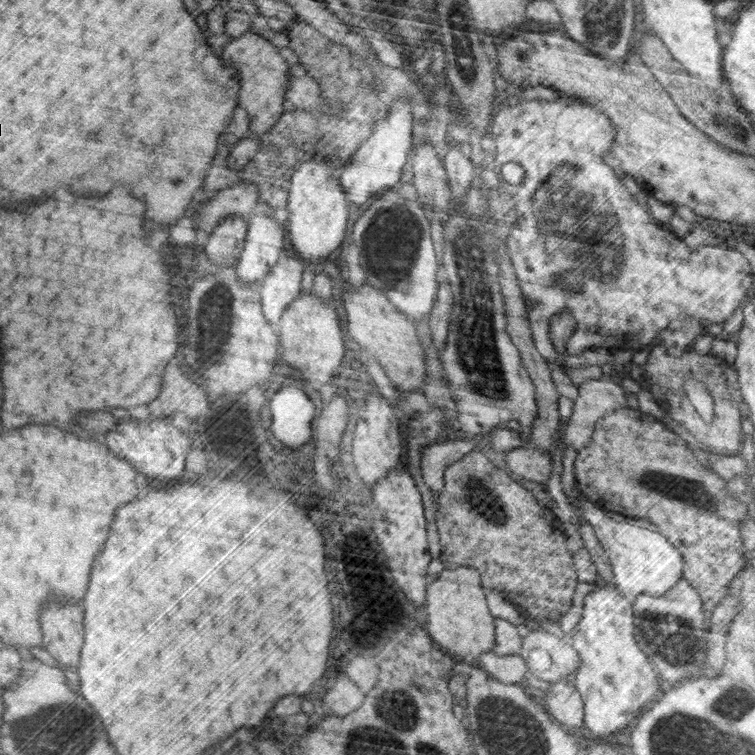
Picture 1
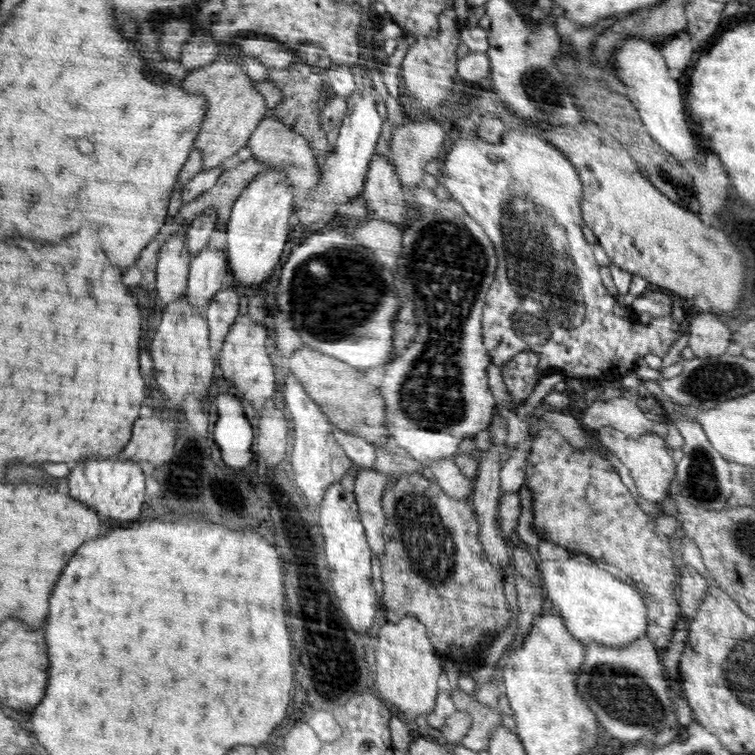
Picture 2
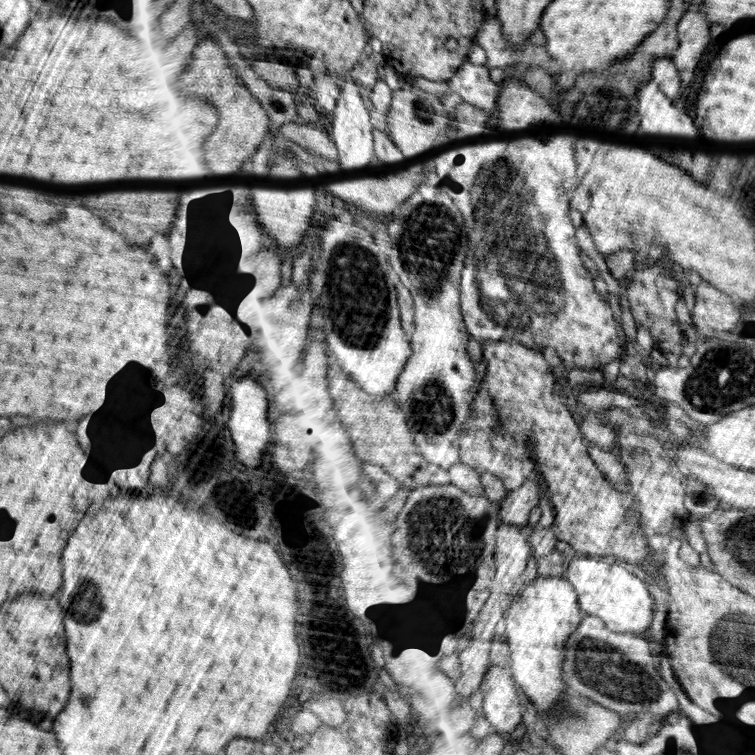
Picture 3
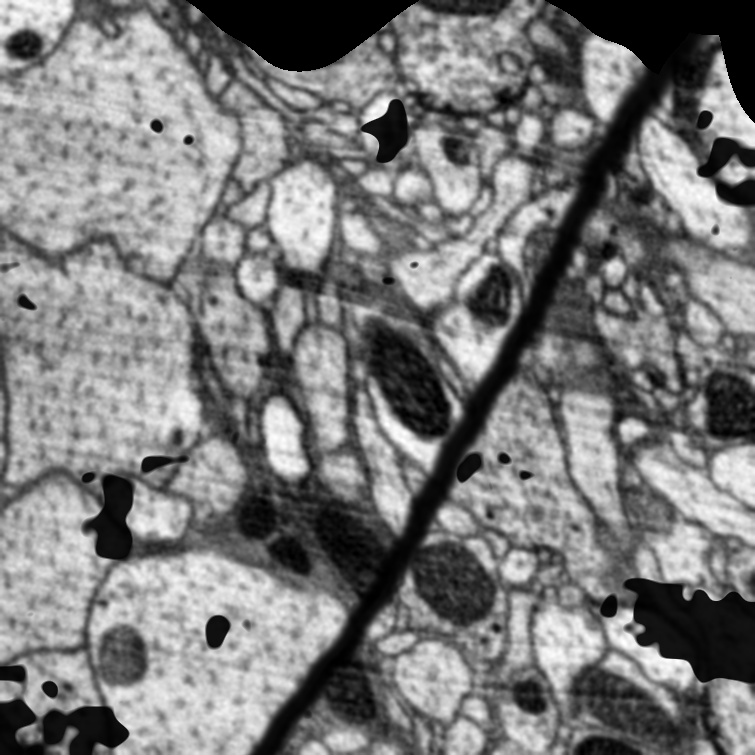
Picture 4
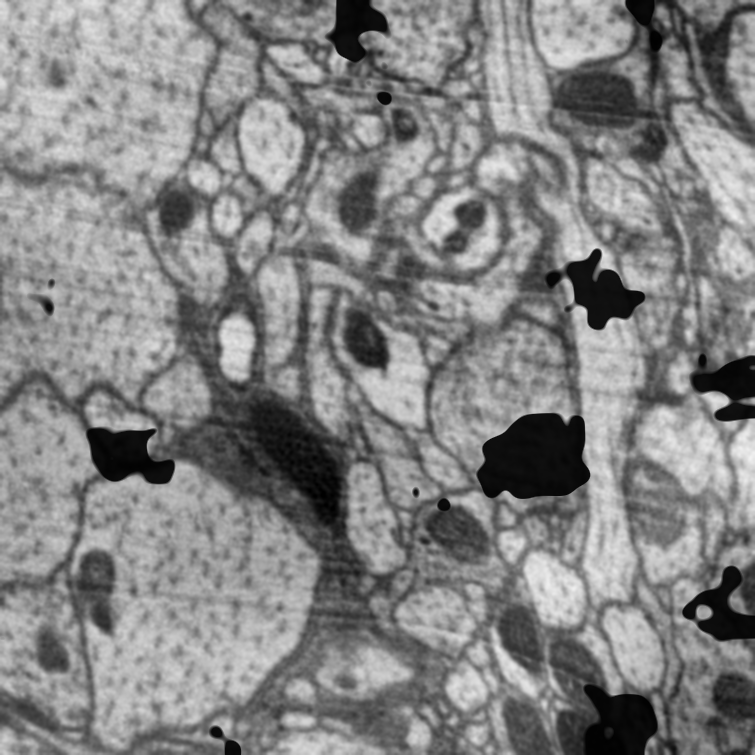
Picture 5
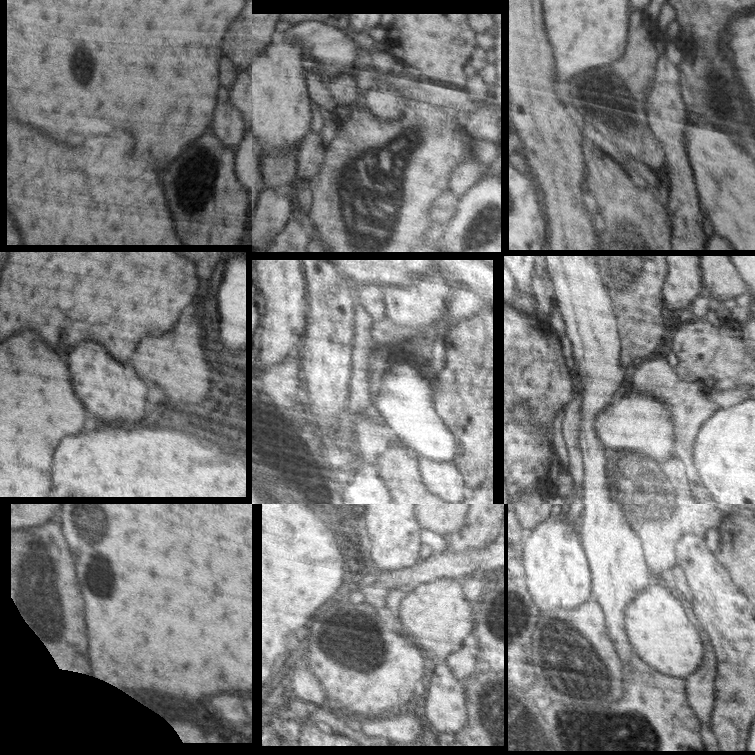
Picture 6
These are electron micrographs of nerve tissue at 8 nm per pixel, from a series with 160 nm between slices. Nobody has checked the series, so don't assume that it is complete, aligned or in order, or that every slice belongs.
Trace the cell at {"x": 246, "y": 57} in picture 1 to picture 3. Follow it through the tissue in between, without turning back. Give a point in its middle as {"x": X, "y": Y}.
{"x": 245, "y": 125}

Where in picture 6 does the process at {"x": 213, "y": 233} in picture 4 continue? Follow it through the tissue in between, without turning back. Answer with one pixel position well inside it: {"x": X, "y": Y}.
{"x": 229, "y": 124}

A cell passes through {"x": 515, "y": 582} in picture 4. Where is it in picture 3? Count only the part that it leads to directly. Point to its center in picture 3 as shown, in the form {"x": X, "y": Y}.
{"x": 517, "y": 505}

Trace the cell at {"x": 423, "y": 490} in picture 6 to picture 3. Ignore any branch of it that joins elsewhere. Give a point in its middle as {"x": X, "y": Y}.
{"x": 380, "y": 429}

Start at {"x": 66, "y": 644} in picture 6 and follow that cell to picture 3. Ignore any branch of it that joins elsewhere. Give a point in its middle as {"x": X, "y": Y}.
{"x": 27, "y": 643}

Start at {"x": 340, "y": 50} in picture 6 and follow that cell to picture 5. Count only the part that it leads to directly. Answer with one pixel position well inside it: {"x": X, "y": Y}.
{"x": 293, "y": 59}

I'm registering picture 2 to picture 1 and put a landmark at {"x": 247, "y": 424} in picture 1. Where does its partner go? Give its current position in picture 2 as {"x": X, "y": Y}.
{"x": 195, "y": 477}

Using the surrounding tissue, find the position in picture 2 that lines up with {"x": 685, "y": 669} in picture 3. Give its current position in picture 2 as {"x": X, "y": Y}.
{"x": 700, "y": 695}

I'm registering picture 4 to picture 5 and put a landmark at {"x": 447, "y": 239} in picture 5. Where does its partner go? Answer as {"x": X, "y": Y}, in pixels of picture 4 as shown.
{"x": 494, "y": 301}

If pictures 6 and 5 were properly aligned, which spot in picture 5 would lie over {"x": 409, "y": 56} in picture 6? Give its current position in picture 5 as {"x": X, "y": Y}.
{"x": 390, "y": 69}

